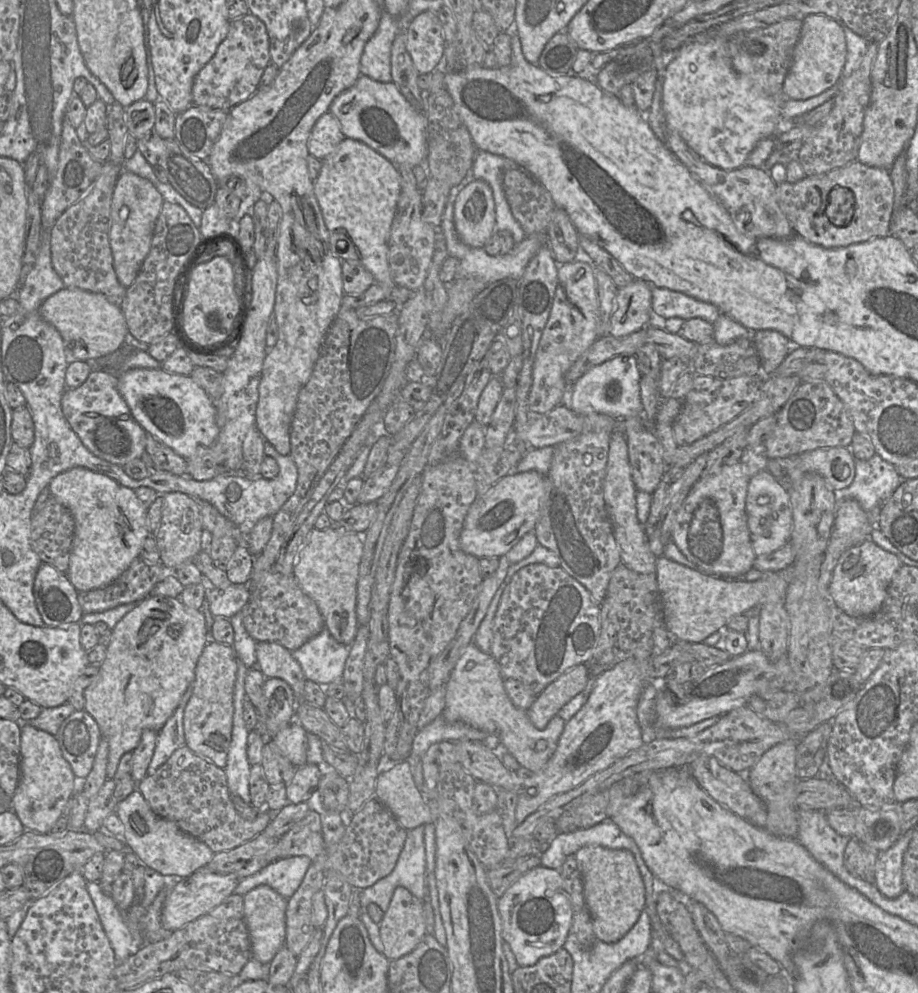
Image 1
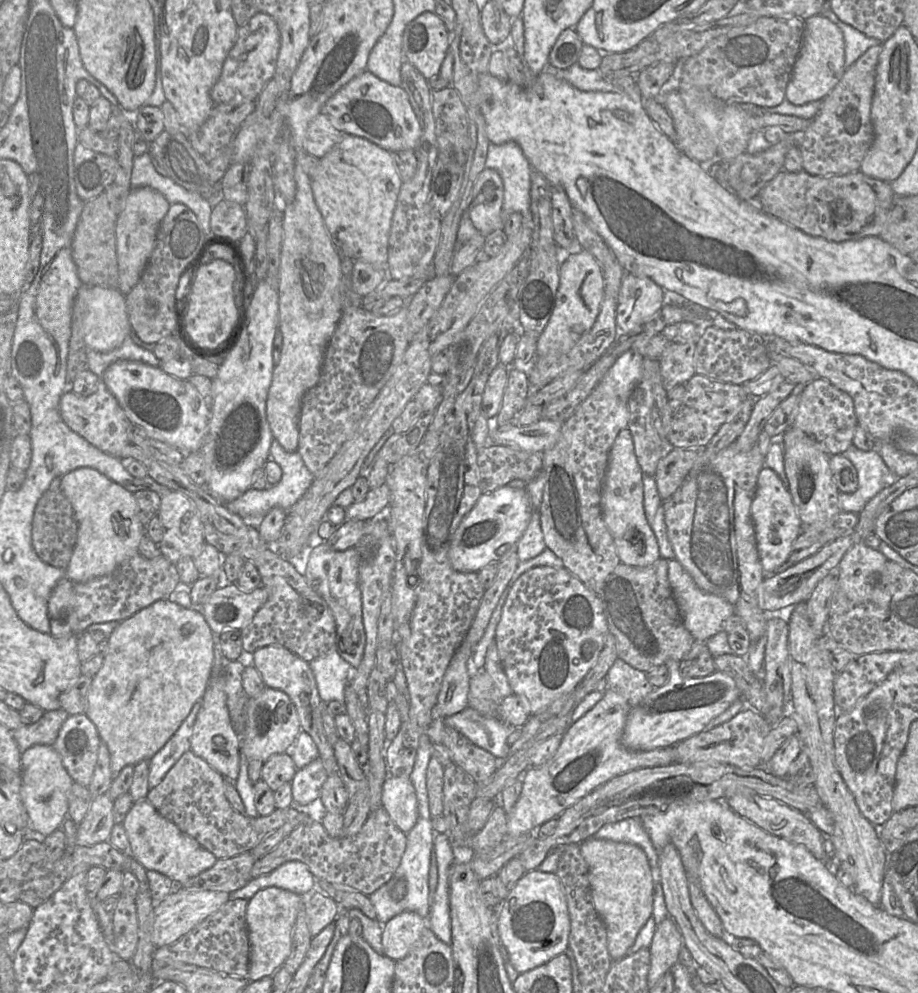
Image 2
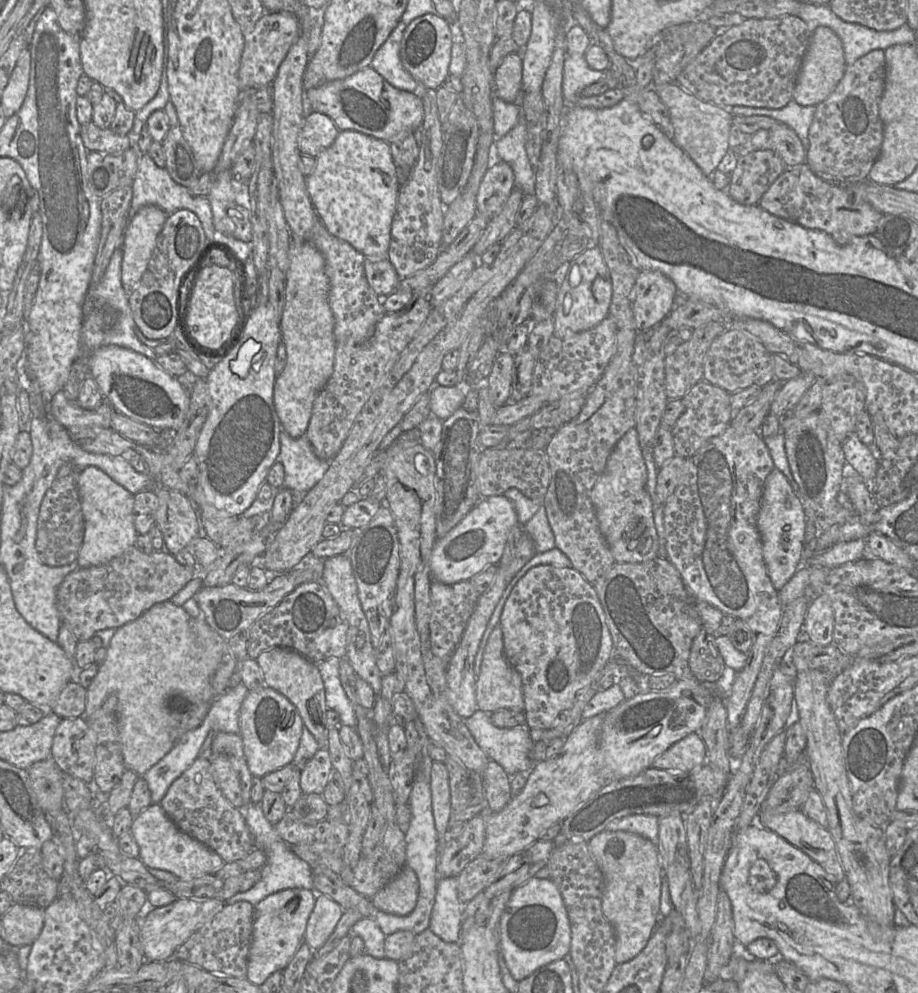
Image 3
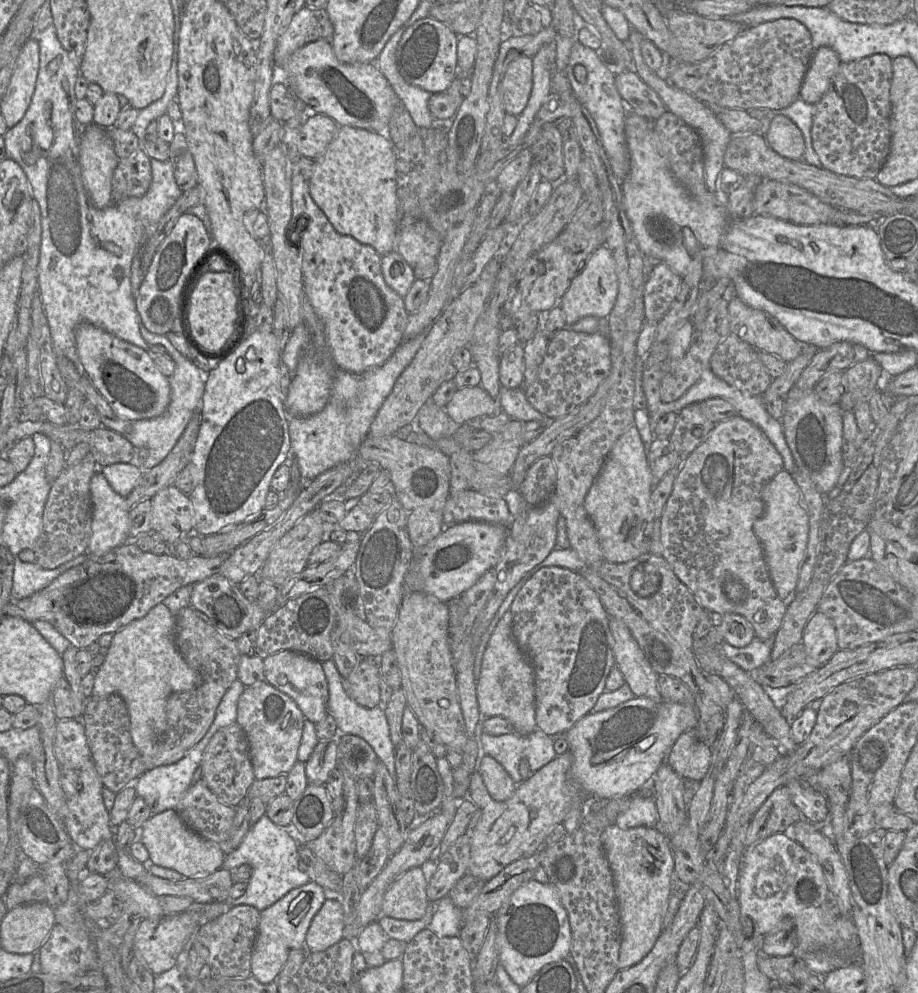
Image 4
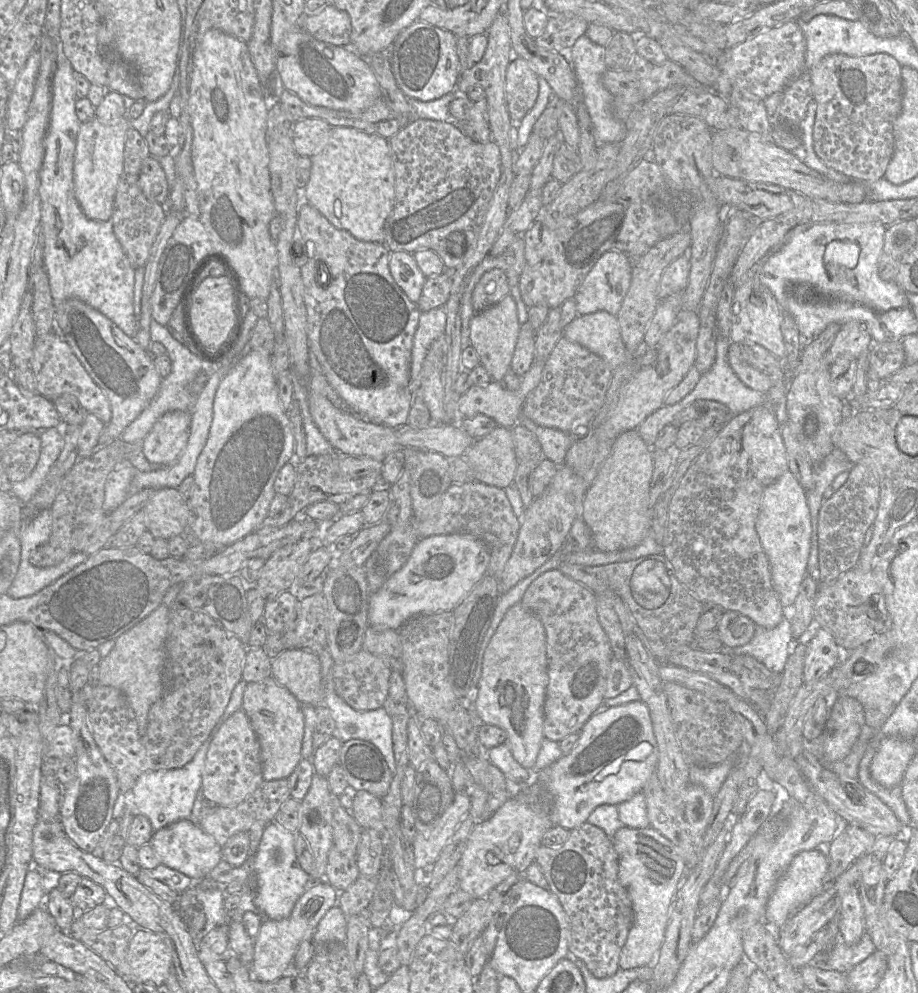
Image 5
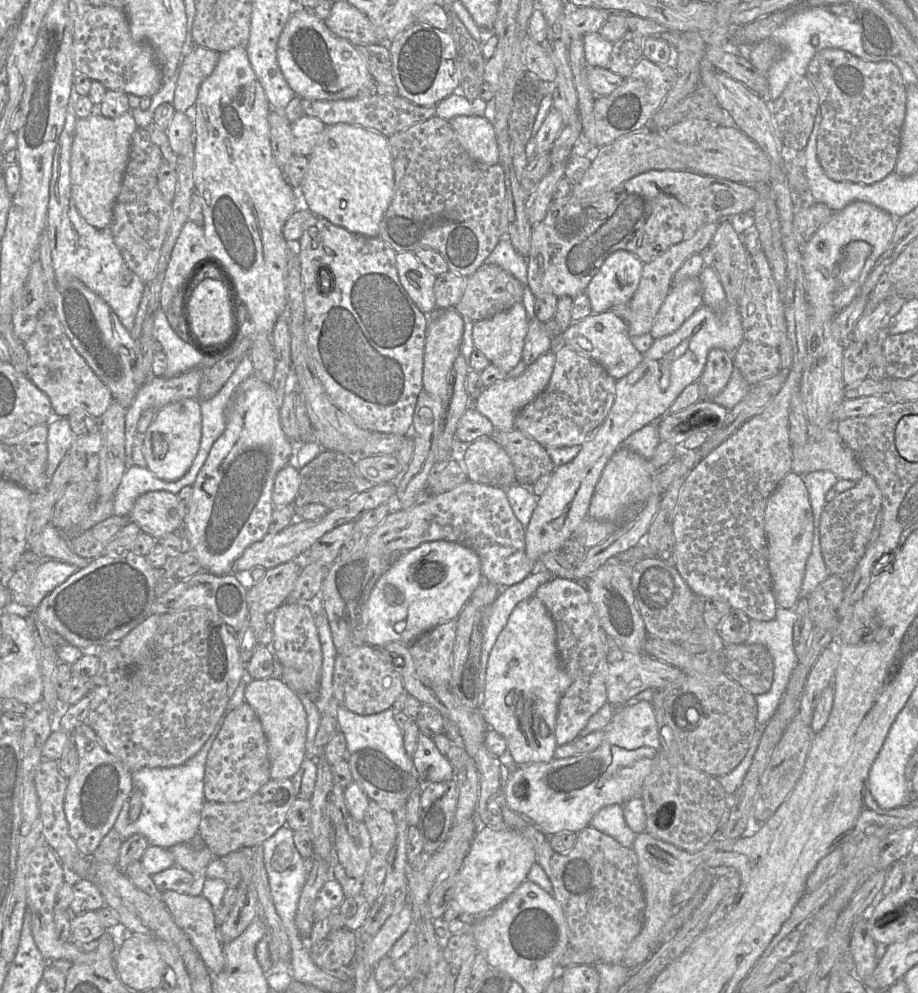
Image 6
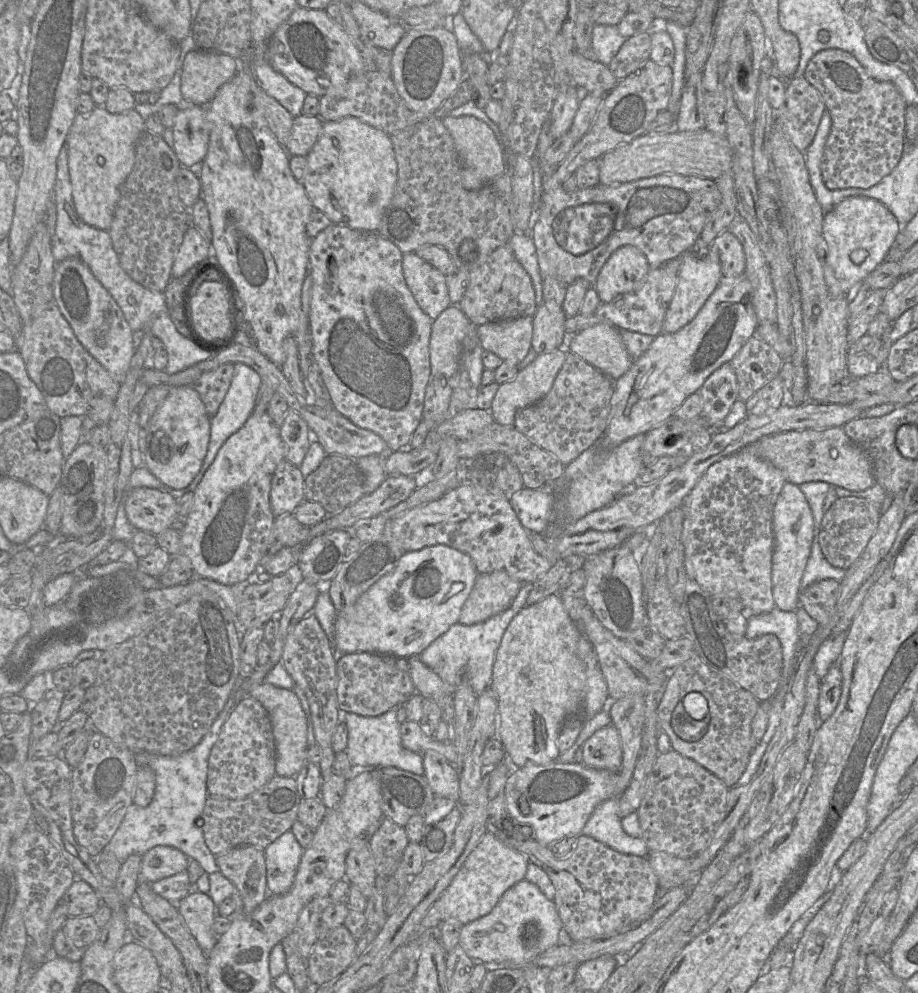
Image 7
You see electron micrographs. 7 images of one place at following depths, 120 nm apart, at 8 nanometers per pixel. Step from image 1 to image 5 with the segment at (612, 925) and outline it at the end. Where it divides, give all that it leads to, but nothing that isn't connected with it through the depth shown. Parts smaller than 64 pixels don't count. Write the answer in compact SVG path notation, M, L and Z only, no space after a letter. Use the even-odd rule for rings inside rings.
M622 826L612 838L618 855L618 879L628 892L634 920L620 952L620 969L634 969L651 964L657 957L664 935L672 901L683 878L686 865L675 846L657 830Z

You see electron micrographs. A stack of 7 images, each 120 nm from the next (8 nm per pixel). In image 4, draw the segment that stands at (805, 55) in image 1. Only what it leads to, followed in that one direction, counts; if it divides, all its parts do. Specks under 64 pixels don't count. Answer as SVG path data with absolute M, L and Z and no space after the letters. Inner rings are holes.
M822 46L814 51L799 92L799 98L815 105L828 91L841 60L830 47Z

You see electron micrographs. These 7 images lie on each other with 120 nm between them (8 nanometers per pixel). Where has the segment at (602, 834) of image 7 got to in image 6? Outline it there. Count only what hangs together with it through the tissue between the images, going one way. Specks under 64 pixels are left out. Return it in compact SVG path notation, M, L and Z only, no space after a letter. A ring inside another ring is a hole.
M608 805L594 814L589 826L611 836L626 848L632 848L637 834L625 823L623 805Z

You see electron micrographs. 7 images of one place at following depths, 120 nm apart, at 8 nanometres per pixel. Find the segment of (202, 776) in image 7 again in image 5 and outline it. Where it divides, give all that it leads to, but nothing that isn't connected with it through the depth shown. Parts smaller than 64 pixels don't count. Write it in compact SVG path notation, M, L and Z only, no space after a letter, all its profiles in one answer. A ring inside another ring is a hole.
M240 680L236 684L223 715L218 720L209 737L187 764L177 769L146 772L138 778L129 793L119 793L113 807L114 819L120 819L123 816L128 810L128 802L130 800L132 803L132 810L134 810L133 814L146 816L149 819L154 832L179 820L189 819L191 817L194 801L201 790L202 774L208 748L224 722L233 713L242 709L243 694L247 684L248 683L244 680Z

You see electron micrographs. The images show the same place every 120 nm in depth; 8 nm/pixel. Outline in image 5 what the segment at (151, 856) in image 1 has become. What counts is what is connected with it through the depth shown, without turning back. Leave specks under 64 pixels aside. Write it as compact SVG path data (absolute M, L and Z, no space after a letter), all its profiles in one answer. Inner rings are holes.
M190 819L179 820L155 831L150 844L162 864L187 875L194 881L207 877L222 860L222 847L211 835L203 831L199 824L194 824Z

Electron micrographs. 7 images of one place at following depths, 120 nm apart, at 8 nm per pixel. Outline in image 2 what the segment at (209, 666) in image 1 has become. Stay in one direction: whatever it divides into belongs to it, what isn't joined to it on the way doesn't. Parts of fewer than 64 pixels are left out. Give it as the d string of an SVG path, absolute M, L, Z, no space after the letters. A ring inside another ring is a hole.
M212 668L205 693L201 699L201 707L193 725L193 731L190 738L190 751L205 760L225 779L234 782L239 775L240 739L233 728L230 719L225 684L225 670L213 671Z

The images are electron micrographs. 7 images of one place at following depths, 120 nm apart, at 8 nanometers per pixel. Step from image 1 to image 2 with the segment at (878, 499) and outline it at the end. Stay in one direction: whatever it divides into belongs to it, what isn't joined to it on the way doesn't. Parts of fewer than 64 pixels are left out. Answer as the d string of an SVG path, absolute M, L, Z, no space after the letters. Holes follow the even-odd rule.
M853 445L842 453L857 471L858 487L853 493L839 493L842 512L859 514L867 503L894 481L893 475L875 451L862 451Z

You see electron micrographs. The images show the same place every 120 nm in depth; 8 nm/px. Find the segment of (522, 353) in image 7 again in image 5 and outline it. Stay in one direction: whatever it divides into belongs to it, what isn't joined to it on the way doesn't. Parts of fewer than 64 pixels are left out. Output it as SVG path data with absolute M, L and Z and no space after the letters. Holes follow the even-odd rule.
M510 295L504 297L495 305L475 313L471 319L469 345L476 350L480 360L479 365L487 370L493 382L502 382L504 376L510 370L520 327L516 302Z

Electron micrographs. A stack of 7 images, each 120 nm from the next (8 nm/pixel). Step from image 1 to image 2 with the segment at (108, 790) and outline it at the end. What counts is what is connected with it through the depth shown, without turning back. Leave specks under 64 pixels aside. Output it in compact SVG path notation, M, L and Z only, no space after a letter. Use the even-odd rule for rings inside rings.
M107 793L93 798L84 820L77 828L77 845L92 846L109 840L115 824L114 802Z

